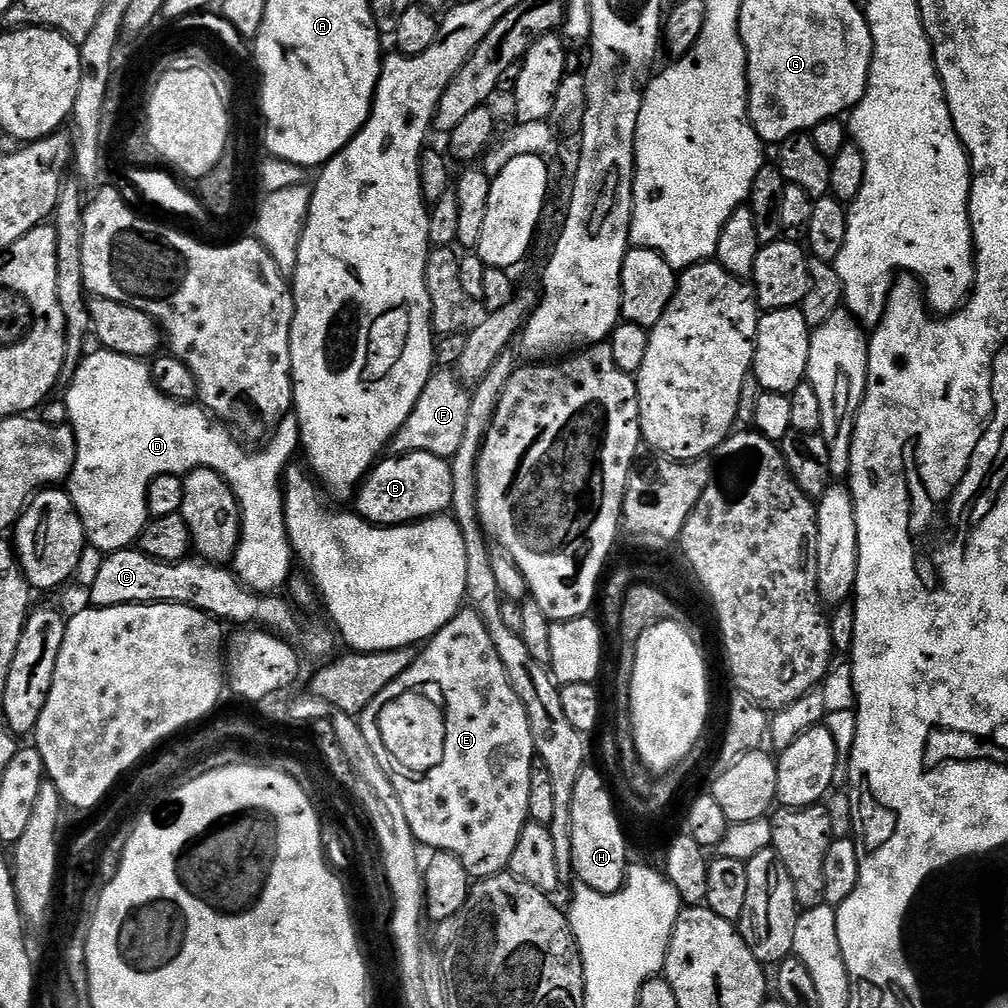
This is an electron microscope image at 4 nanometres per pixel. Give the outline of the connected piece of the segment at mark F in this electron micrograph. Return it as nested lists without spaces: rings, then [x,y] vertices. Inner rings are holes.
[[[436,370],[426,382],[410,418],[398,430],[390,445],[393,453],[429,452],[435,456],[450,458],[458,454],[462,438],[466,434],[468,419],[472,416],[472,397],[459,376],[452,370]]]

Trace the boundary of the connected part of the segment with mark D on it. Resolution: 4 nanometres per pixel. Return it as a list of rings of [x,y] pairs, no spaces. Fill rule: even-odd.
[[[107,350],[83,358],[77,368],[77,372],[74,374],[73,381],[70,382],[68,388],[63,393],[62,399],[68,407],[68,424],[76,439],[76,457],[74,458],[72,472],[68,475],[66,481],[66,491],[72,497],[72,505],[76,507],[76,512],[80,516],[80,521],[84,527],[84,535],[87,543],[91,547],[105,554],[117,552],[123,548],[133,547],[139,541],[142,530],[148,525],[150,519],[148,515],[148,503],[146,502],[146,494],[148,493],[150,482],[162,474],[174,474],[175,476],[183,477],[185,474],[195,470],[195,468],[205,468],[206,470],[214,470],[228,483],[240,507],[240,541],[236,547],[236,555],[230,561],[231,571],[235,572],[236,577],[244,583],[245,588],[261,594],[279,593],[281,591],[280,587],[284,583],[284,587],[289,583],[290,577],[293,575],[291,572],[292,560],[294,564],[294,553],[291,544],[288,543],[288,527],[286,526],[286,518],[284,517],[284,473],[289,465],[293,463],[292,455],[295,452],[297,455],[298,449],[300,448],[300,427],[298,426],[298,418],[295,414],[285,416],[267,443],[259,450],[253,450],[251,447],[241,443],[237,437],[233,436],[232,430],[228,425],[220,423],[215,416],[209,413],[207,408],[201,406],[199,403],[175,400],[166,394],[162,394],[158,390],[156,383],[152,381],[151,367],[143,359],[135,356],[127,356],[126,354],[118,354],[117,352],[109,352]]]

